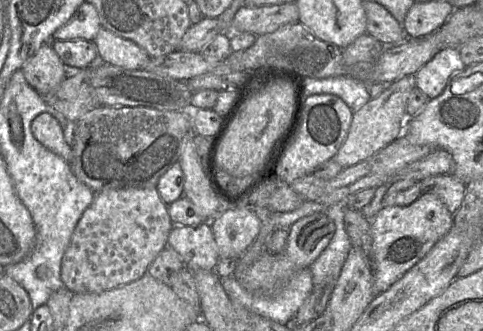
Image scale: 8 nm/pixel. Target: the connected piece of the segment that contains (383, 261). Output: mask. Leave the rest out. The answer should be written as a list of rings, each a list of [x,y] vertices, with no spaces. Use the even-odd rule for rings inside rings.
[[[424,193],[407,206],[383,207],[370,225],[373,239],[371,251],[373,285],[376,294],[379,294],[397,282],[450,232],[454,225],[454,215],[439,197]]]

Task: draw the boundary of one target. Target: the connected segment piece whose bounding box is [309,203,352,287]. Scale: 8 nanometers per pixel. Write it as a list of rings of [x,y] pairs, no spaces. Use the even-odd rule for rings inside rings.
[[[343,203],[325,207],[325,214],[335,224],[335,232],[328,246],[309,267],[314,286],[334,286],[352,247],[344,224]]]

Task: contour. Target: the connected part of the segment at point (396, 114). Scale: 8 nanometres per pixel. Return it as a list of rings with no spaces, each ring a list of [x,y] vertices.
[[[409,74],[387,85],[378,98],[372,98],[360,109],[353,112],[348,135],[334,156],[343,168],[356,165],[396,140],[404,131],[404,124],[409,118],[406,114],[406,103],[416,88],[415,75]]]

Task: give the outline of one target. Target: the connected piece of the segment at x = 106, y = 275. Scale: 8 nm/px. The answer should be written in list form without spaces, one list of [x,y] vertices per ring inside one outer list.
[[[156,187],[95,193],[70,239],[61,262],[61,280],[72,293],[96,293],[140,279],[167,246],[173,223]]]

